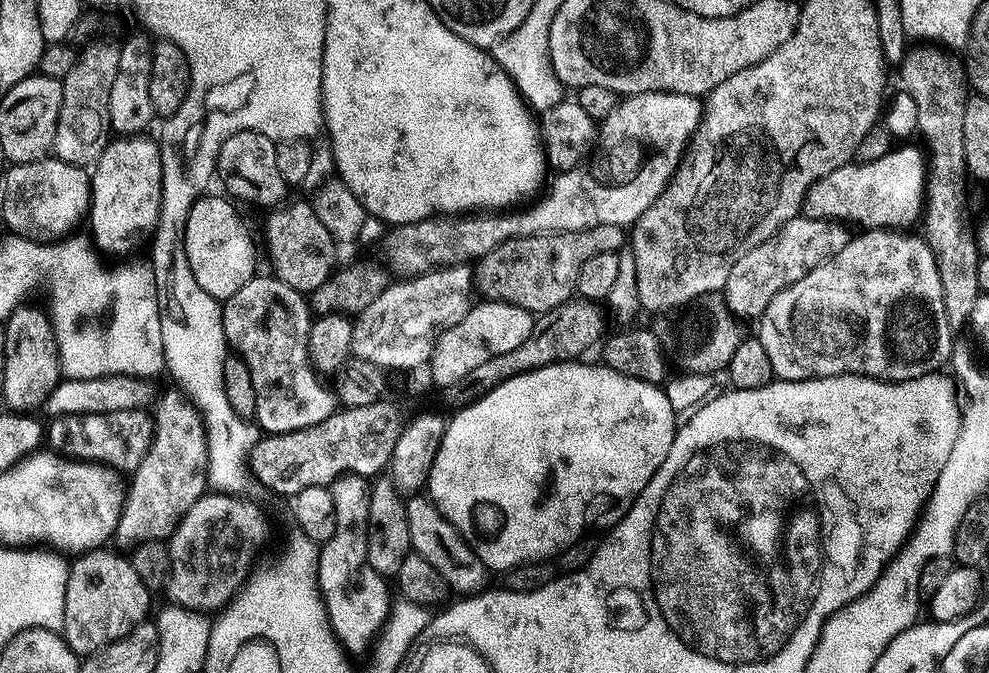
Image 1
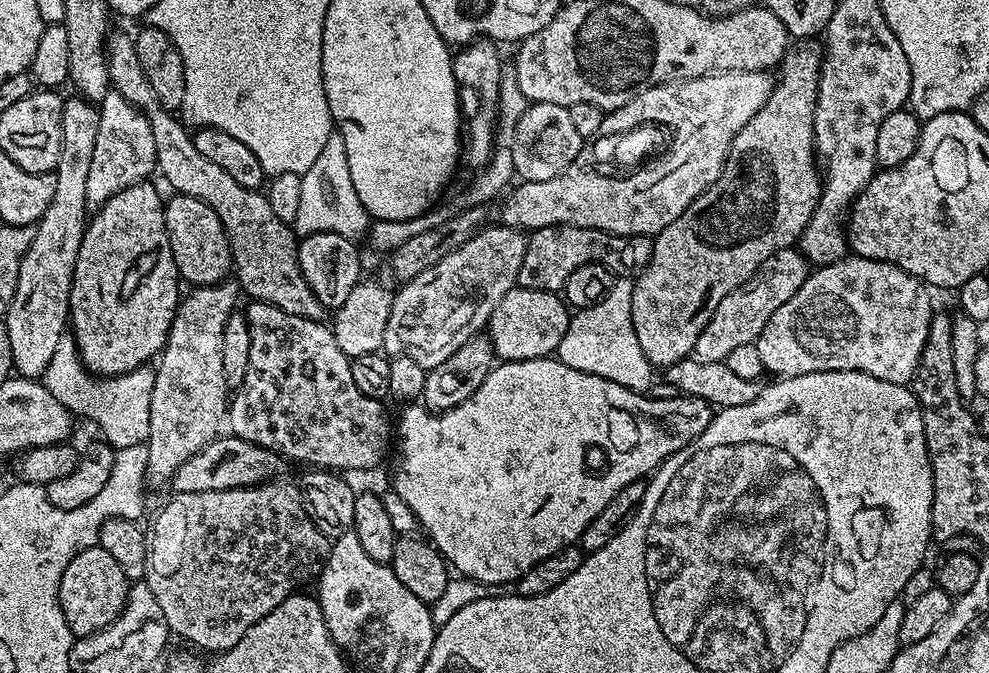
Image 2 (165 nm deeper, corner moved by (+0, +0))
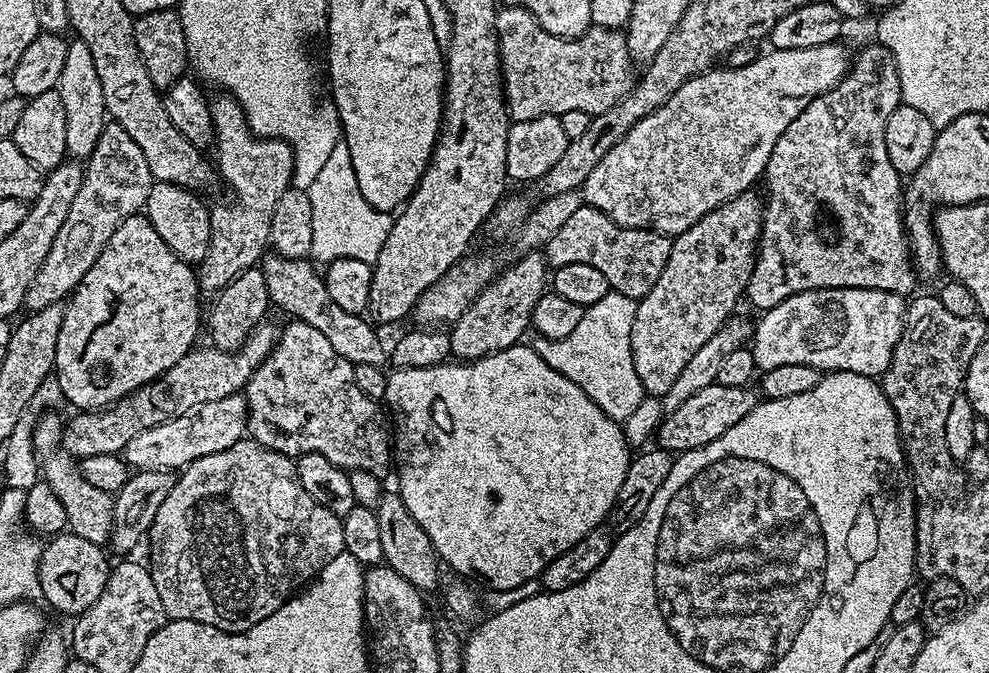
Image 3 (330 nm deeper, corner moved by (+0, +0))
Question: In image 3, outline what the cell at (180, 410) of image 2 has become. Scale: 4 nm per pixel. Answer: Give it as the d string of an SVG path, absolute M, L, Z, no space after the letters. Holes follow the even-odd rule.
M220 94L217 100L210 104L212 110L212 127L214 129L214 149L216 148L216 160L214 156L214 168L222 179L228 183L232 196L236 201L233 204L220 204L210 211L210 246L206 250L206 258L198 265L198 283L201 293L215 294L220 289L230 286L238 274L242 274L247 268L257 267L265 259L270 241L270 218L274 214L274 206L278 198L287 188L293 187L292 171L296 168L297 153L285 140L265 140L263 136L254 135L248 129L248 123L244 117L242 106L233 96Z

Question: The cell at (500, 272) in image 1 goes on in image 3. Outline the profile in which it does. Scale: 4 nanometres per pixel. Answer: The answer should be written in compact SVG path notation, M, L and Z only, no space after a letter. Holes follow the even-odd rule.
M581 206L574 210L573 216L554 233L544 245L542 251L549 269L570 266L570 262L586 262L590 266L598 266L602 274L606 274L609 289L618 294L626 294L626 298L640 301L650 294L662 278L662 269L666 266L666 258L670 258L673 237L664 236L649 228L623 228L618 226L602 210Z

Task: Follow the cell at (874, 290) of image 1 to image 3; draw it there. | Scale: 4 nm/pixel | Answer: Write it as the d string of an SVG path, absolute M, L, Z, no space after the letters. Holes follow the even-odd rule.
M823 288L794 294L755 321L750 341L754 362L760 370L798 362L798 366L883 377L904 329L905 311L905 297L886 290Z

